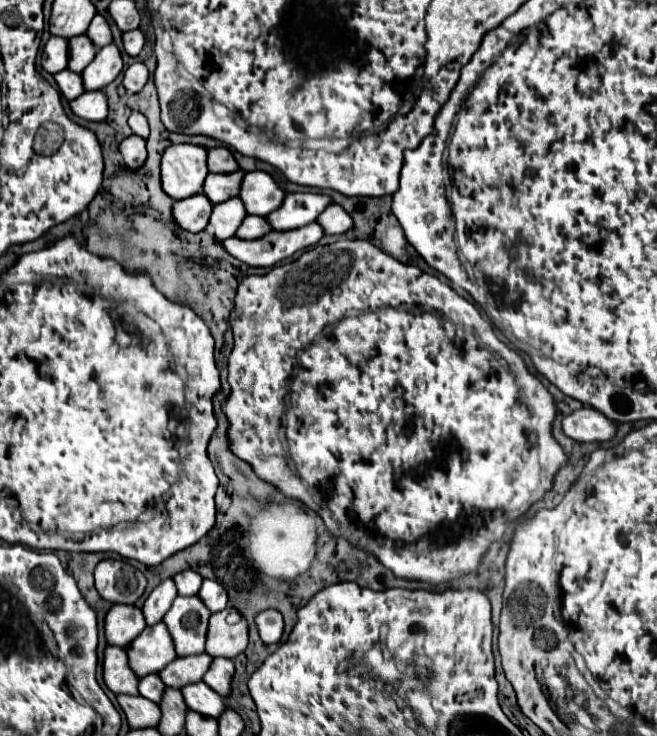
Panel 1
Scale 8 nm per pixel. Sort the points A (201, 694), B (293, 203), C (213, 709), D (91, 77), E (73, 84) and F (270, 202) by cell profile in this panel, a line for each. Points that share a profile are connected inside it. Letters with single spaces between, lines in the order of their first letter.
A C
B
D
E
F

